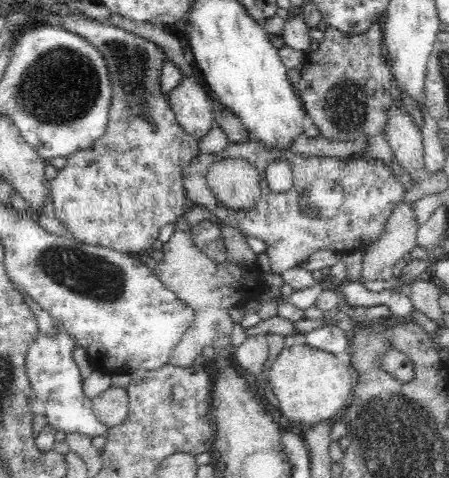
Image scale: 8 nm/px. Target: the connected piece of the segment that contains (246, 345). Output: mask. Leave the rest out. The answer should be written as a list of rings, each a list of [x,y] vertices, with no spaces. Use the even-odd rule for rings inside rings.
[[[256,334],[256,336],[248,336],[234,350],[235,360],[238,360],[238,366],[244,368],[245,372],[252,374],[250,376],[257,377],[266,373],[264,363],[268,358],[268,341],[266,336]]]

